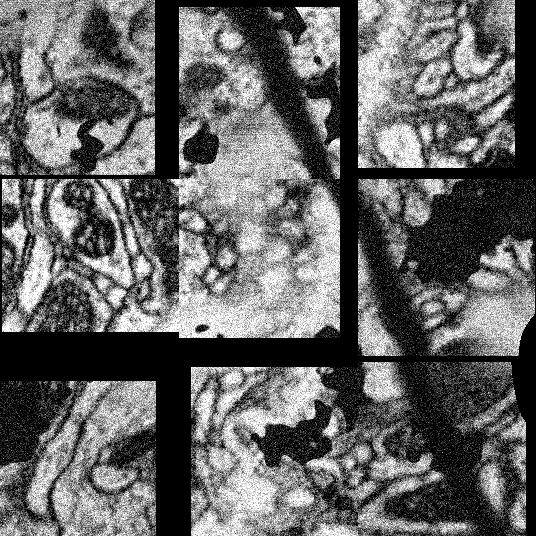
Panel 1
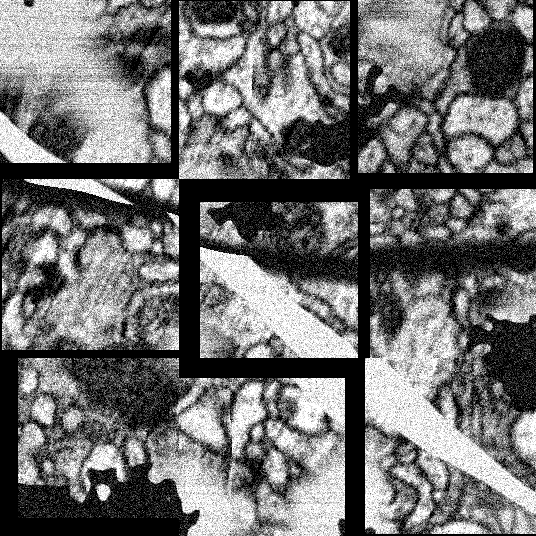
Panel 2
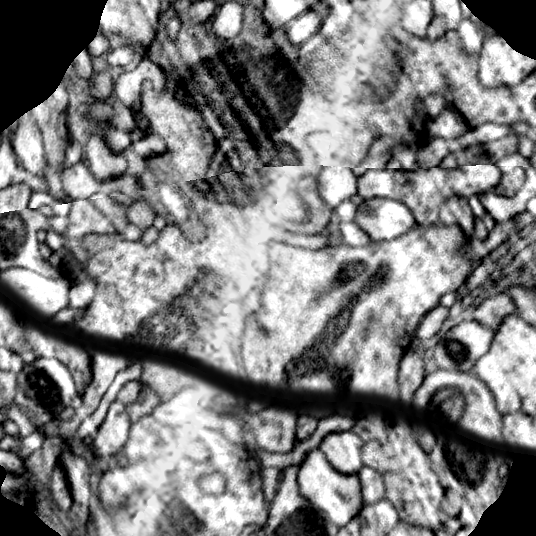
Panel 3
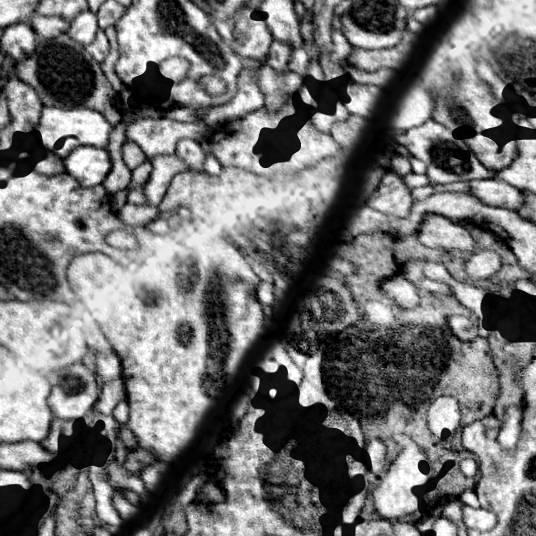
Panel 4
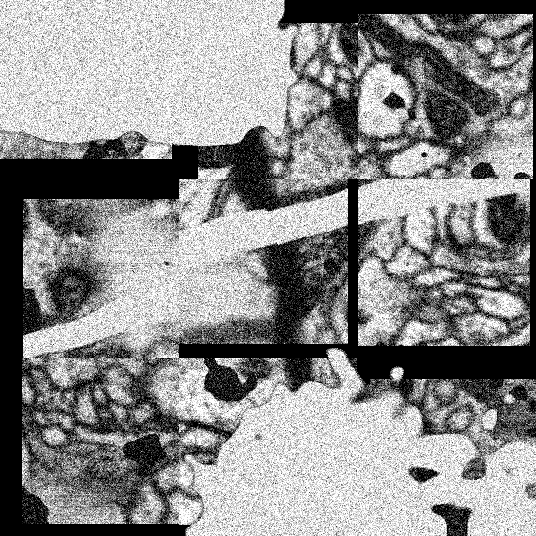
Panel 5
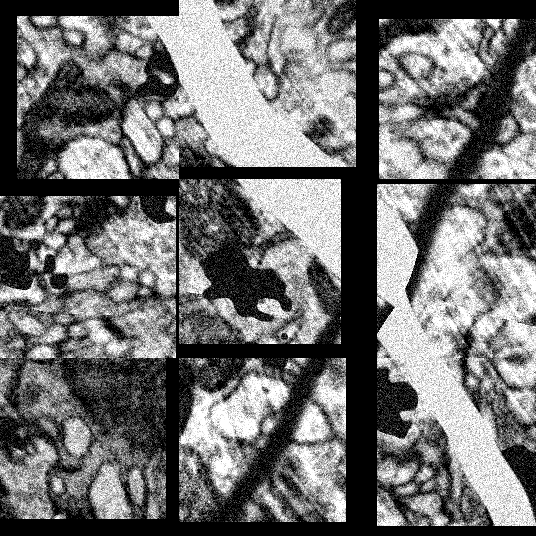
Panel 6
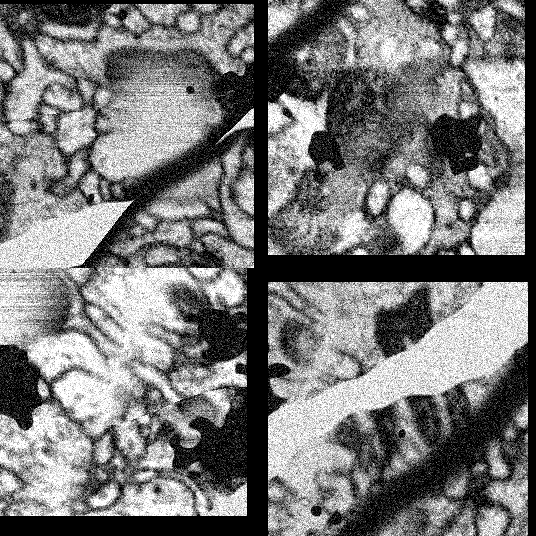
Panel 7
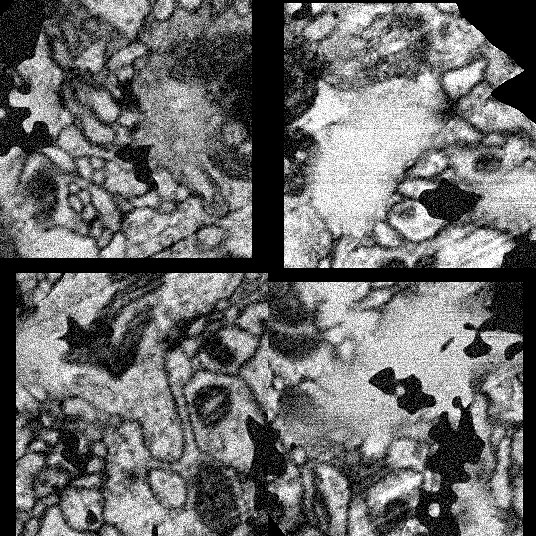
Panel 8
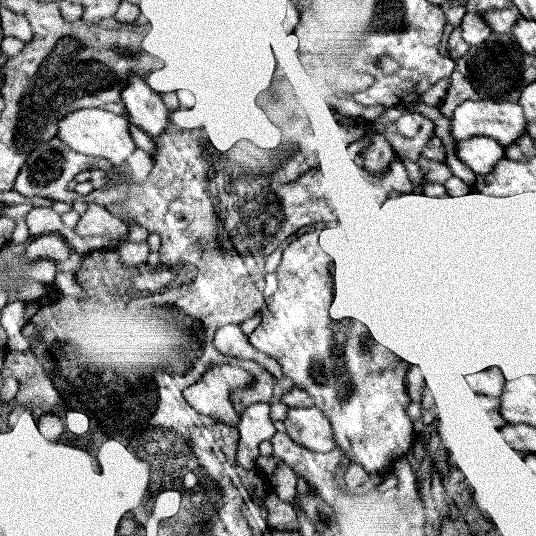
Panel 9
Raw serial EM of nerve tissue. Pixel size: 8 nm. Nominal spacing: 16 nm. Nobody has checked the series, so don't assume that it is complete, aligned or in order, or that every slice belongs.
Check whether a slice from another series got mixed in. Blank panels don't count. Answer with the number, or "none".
1

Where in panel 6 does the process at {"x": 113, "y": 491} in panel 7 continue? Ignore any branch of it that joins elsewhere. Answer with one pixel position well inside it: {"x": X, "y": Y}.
{"x": 532, "y": 168}

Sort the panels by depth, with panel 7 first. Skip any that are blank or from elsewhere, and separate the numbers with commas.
7, 8, 2, 9, 3, 6, 5, 4

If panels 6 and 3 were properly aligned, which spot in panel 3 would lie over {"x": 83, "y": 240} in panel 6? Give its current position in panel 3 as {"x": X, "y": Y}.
{"x": 78, "y": 239}

